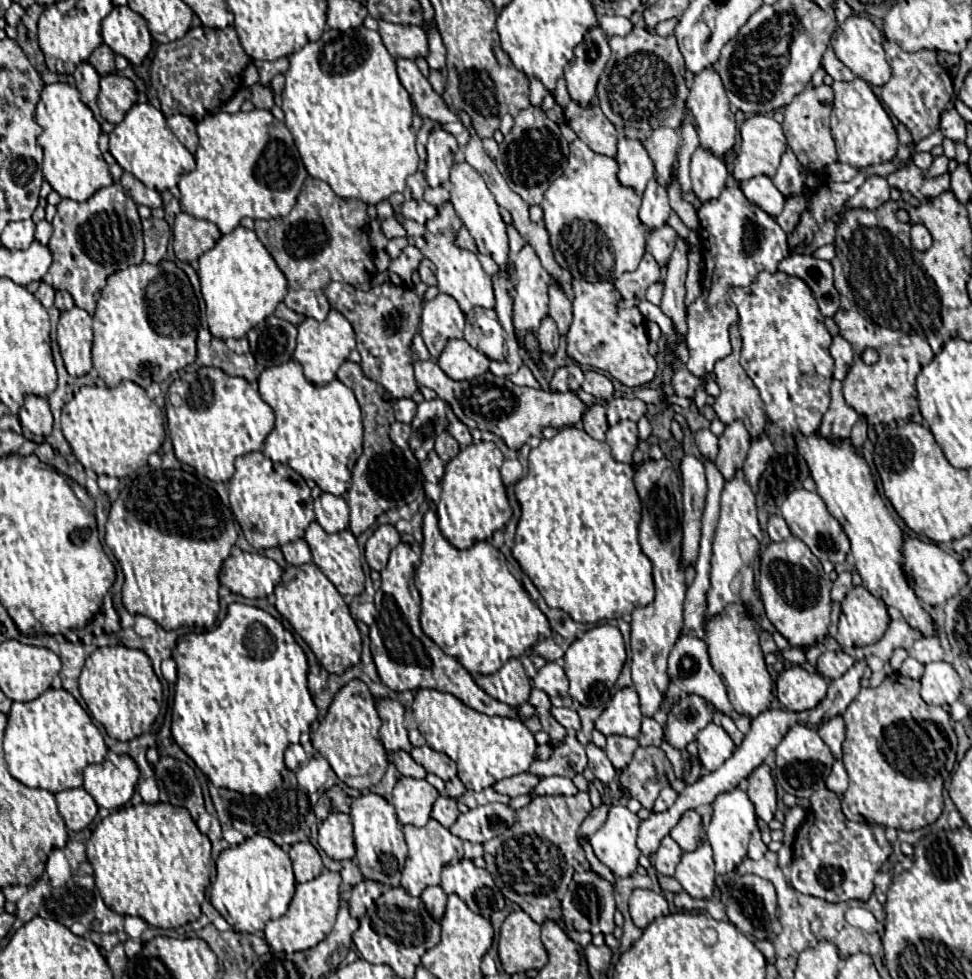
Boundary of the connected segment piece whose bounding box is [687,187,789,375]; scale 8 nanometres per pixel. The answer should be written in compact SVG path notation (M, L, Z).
M725 187L719 199L703 203L697 215L705 277L701 295L687 307L687 369L693 375L705 375L713 371L715 361L731 353L729 327L739 323L739 315L735 303L729 297L729 287L749 287L757 279L759 271L777 273L779 263L789 255L789 243L775 217L749 203L739 187Z

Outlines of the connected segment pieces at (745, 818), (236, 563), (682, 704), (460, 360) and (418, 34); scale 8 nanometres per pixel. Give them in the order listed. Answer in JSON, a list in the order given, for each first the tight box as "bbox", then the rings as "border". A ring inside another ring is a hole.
[{"bbox":[707,789,757,875],"border":[[[735,789],[727,795],[719,795],[713,803],[713,819],[707,827],[707,841],[713,849],[715,857],[715,871],[719,875],[731,873],[745,857],[747,857],[747,845],[751,841],[751,835],[757,831],[757,815],[753,803],[747,799],[743,789]]]},{"bbox":[219,553,281,599],"border":[[[237,553],[223,561],[219,581],[247,599],[271,597],[281,581],[281,567],[261,553]]]},{"bbox":[665,693,717,751],"border":[[[685,693],[667,713],[665,721],[665,741],[677,751],[685,751],[685,747],[697,739],[697,733],[705,729],[717,709],[713,709],[703,697],[695,693]]]},{"bbox":[437,339,491,381],"border":[[[451,339],[437,363],[453,381],[471,381],[487,373],[491,361],[487,355],[473,349],[465,339]]]},{"bbox":[379,21,427,59],"border":[[[379,21],[379,35],[393,57],[403,55],[407,59],[415,59],[419,55],[427,55],[427,33],[423,27]]]}]

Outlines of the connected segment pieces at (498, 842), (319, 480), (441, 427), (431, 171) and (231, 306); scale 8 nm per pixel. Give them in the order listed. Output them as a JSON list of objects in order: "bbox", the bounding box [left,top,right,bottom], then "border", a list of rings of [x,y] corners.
[{"bbox":[485,793,591,947],"border":[[[577,793],[573,797],[565,797],[565,795],[549,795],[549,797],[539,797],[533,799],[529,805],[525,805],[523,809],[519,809],[519,823],[515,827],[511,827],[511,831],[507,831],[507,835],[499,835],[491,841],[487,841],[485,847],[485,861],[487,861],[487,871],[491,873],[491,877],[495,879],[495,885],[499,887],[499,891],[503,891],[503,895],[519,905],[535,923],[543,925],[545,921],[555,921],[559,923],[559,927],[563,927],[563,931],[581,947],[587,947],[591,943],[591,933],[589,931],[575,931],[575,929],[567,929],[565,921],[563,921],[563,913],[561,913],[561,899],[567,891],[567,885],[563,881],[563,875],[569,871],[571,875],[581,869],[581,871],[591,871],[591,865],[585,857],[585,851],[579,843],[577,831],[583,823],[583,819],[591,813],[591,801],[587,793]]]},{"bbox":[259,361,363,497],"border":[[[289,361],[283,363],[283,367],[265,369],[259,375],[259,393],[263,401],[275,411],[277,417],[273,431],[265,439],[263,455],[275,463],[289,465],[303,479],[313,479],[321,491],[343,497],[351,487],[351,471],[363,451],[363,417],[353,391],[345,387],[339,379],[331,381],[329,385],[315,387],[303,377],[301,365],[297,361]]]},{"bbox":[411,397,455,461],"border":[[[439,397],[431,401],[423,401],[417,409],[417,415],[411,423],[411,451],[419,461],[427,457],[427,453],[433,449],[435,439],[447,429],[447,425],[455,419],[455,413],[451,405]]]},{"bbox":[423,127,457,187],"border":[[[443,127],[431,131],[427,141],[427,167],[423,171],[429,187],[441,187],[447,183],[455,151],[457,141],[451,133],[443,131]]]},{"bbox":[199,227,287,339],"border":[[[237,227],[233,233],[223,235],[213,249],[199,257],[199,281],[201,293],[207,305],[209,331],[217,339],[241,339],[273,315],[277,303],[287,295],[287,279],[275,265],[257,235],[245,227]]]}]

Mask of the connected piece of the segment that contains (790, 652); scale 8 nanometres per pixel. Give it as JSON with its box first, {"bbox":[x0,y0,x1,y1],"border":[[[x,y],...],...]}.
{"bbox":[779,649,805,665],"border":[[[779,649],[779,653],[791,665],[801,665],[805,661],[805,653],[801,649]]]}

